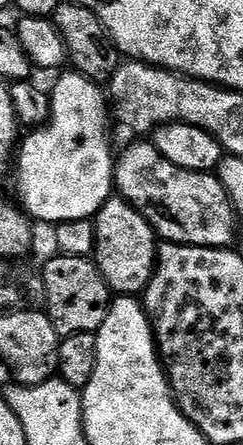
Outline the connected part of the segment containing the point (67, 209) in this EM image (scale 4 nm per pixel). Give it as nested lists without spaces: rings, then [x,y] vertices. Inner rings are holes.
[[[74,71],[63,75],[49,93],[51,118],[46,125],[32,128],[17,149],[18,204],[32,222],[48,221],[51,227],[66,221],[92,220],[100,207],[111,200],[115,184],[116,158],[113,153],[111,157],[111,145],[107,142],[108,98],[85,75]]]

